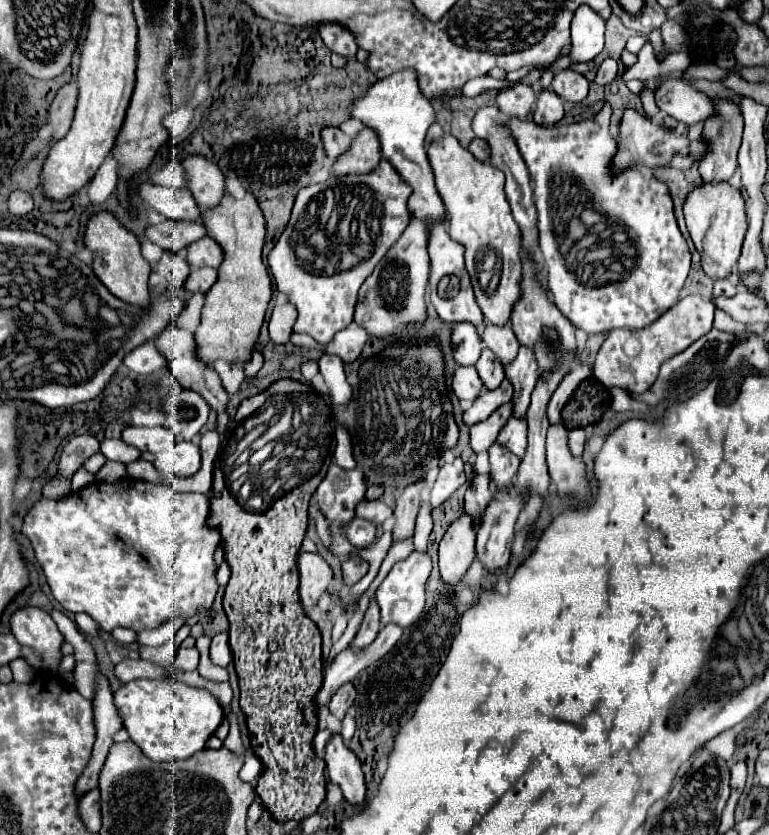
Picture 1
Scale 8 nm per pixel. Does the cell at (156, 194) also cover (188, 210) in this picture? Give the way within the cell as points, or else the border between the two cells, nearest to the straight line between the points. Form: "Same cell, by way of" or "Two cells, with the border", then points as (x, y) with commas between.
Same cell, by way of (188, 215)

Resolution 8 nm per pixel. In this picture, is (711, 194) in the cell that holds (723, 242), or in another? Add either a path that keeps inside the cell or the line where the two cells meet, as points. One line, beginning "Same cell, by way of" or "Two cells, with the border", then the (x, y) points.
Same cell, by way of (722, 218)

